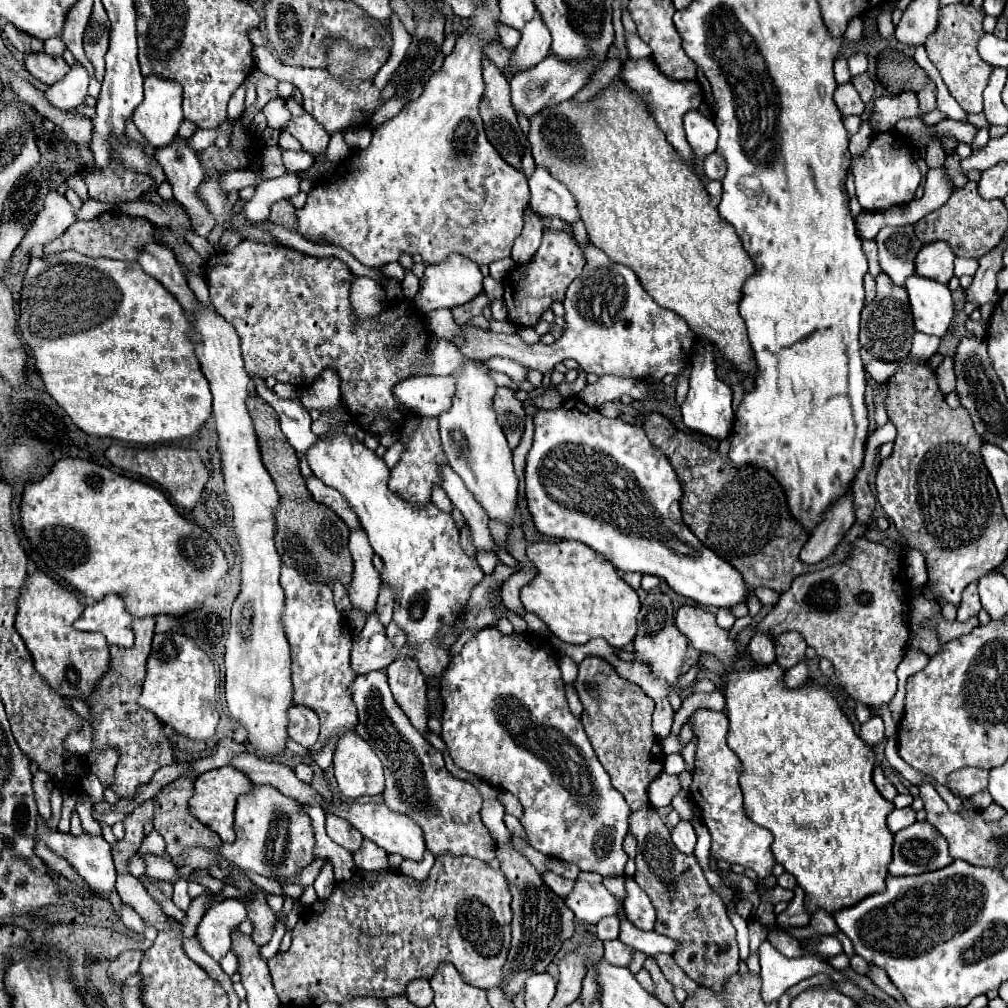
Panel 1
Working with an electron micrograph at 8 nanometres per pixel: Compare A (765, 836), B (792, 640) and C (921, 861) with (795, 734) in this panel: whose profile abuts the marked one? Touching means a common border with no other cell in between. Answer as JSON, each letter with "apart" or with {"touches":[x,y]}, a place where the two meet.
{"A":{"touches":[742,791]},"B":{"touches":[780,665]},"C":{"touches":[891,854]}}

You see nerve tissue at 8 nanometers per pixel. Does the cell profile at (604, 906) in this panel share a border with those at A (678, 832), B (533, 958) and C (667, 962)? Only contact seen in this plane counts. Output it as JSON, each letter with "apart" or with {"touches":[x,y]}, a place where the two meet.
{"A":"apart","B":{"touches":[569,908]},"C":"apart"}

